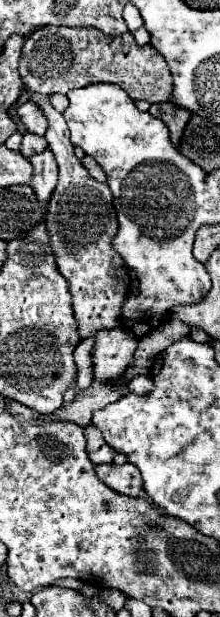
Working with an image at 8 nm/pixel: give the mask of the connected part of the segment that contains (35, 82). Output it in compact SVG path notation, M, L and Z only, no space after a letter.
M39 27L37 31L33 31L25 39L23 49L21 49L19 77L25 89L31 93L63 93L65 95L67 91L75 87L85 87L93 83L115 83L121 89L125 89L131 99L135 101L143 99L143 101L149 101L151 105L167 101L171 95L171 87L173 87L167 63L163 55L157 53L157 49L153 49L151 45L139 47L131 33L111 37L93 27Z

